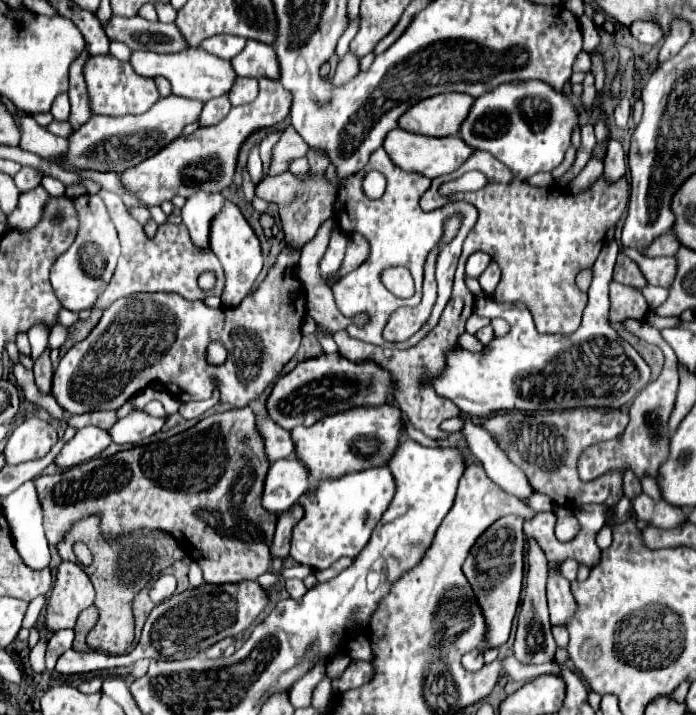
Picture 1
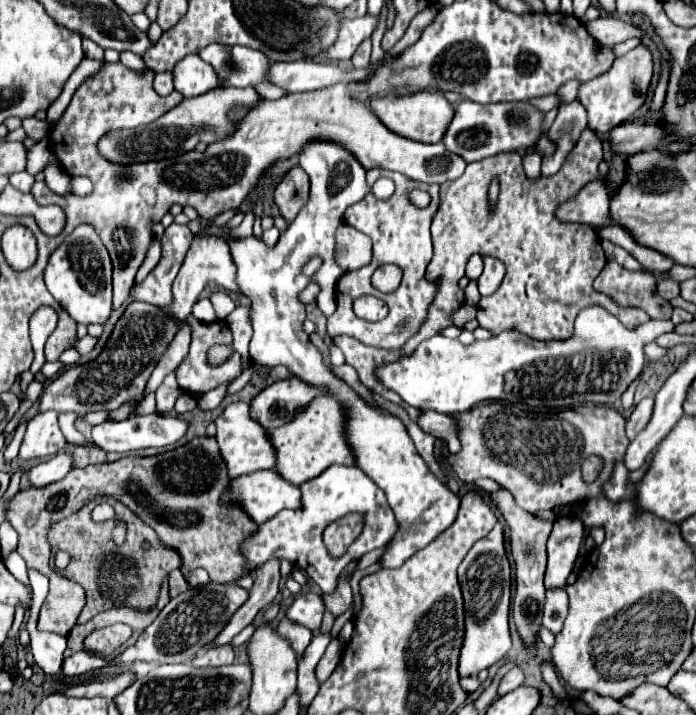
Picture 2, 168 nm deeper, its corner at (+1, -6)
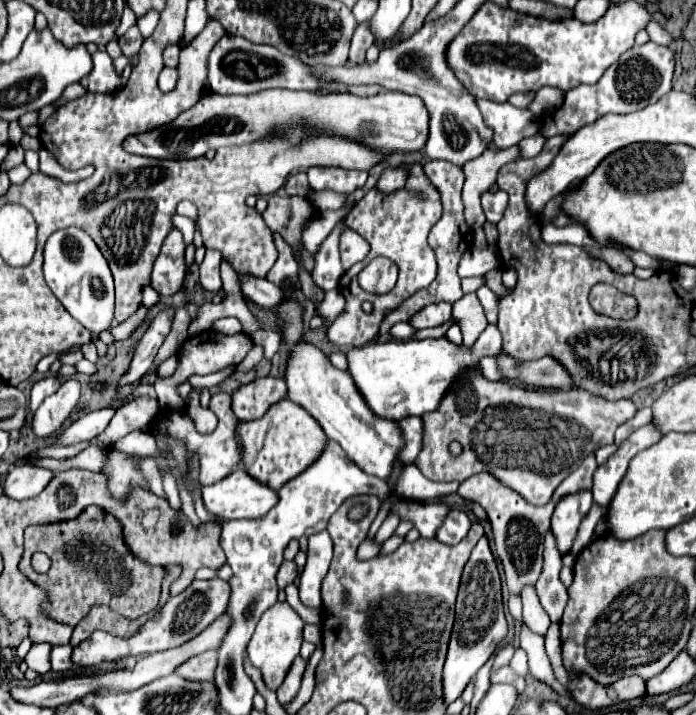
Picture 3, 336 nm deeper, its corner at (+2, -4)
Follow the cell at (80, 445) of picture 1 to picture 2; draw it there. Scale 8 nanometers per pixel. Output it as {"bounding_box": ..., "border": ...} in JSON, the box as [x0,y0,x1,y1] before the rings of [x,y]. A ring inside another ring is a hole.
{"bounding_box":[29,452,73,488],"border":[[[61,452],[61,454],[55,454],[53,458],[33,466],[31,472],[29,472],[29,480],[37,488],[47,486],[51,482],[57,482],[57,480],[65,478],[71,468],[73,468],[73,454]]]}

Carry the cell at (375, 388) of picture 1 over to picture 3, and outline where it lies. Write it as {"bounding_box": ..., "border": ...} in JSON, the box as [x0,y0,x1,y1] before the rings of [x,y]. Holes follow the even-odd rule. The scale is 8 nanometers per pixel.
{"bounding_box":[232,378,286,420],"border":[[[256,378],[232,392],[232,410],[240,420],[256,420],[282,398],[286,398],[284,378]]]}

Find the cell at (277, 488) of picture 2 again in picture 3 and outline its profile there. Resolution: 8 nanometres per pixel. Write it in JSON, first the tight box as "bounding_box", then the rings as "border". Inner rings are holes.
{"bounding_box":[202,468,276,520],"border":[[[236,468],[224,480],[204,486],[202,500],[212,516],[238,520],[264,516],[276,504],[276,492],[252,480],[242,468]]]}

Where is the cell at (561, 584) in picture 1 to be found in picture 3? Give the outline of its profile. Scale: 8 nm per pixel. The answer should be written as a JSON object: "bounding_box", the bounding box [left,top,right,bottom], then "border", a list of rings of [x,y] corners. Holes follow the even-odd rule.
{"bounding_box":[552,490,592,554],"border":[[[578,490],[574,494],[562,496],[556,502],[554,514],[552,514],[552,532],[556,536],[558,548],[562,554],[566,554],[574,542],[574,536],[578,532],[578,526],[588,514],[592,506],[592,492],[590,490]]]}

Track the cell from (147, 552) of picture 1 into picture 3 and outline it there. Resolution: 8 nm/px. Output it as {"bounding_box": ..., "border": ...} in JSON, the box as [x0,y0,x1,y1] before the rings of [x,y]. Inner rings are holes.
{"bounding_box":[18,506,164,626],"border":[[[90,506],[78,518],[68,522],[28,526],[24,538],[26,550],[18,568],[48,594],[48,600],[42,602],[40,608],[50,620],[76,626],[88,614],[92,604],[108,604],[126,618],[140,618],[156,610],[164,568],[140,564],[140,560],[128,552],[118,520],[106,516],[102,508]],[[34,552],[46,552],[50,556],[52,566],[46,574],[32,570],[30,558]]]}

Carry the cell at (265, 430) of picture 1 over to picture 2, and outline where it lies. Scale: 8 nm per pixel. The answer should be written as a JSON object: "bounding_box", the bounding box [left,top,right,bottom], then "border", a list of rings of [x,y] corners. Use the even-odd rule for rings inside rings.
{"bounding_box":[215,402,277,478],"border":[[[247,402],[229,404],[215,420],[215,426],[217,426],[217,442],[219,442],[221,456],[229,466],[229,476],[237,478],[241,474],[251,474],[257,470],[267,470],[277,466],[275,446],[269,440],[269,434],[265,432],[265,428],[261,428],[261,424],[251,418]]]}

